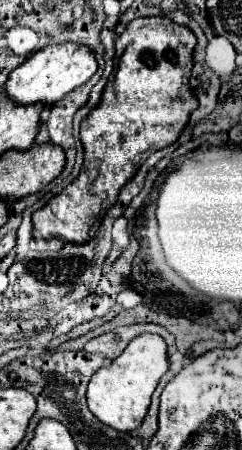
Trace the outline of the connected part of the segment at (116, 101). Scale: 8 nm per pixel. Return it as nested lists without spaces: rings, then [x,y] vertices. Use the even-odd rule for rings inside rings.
[[[166,16],[134,18],[116,38],[116,52],[120,52],[118,68],[106,84],[98,108],[92,108],[90,116],[86,116],[80,126],[80,140],[84,146],[82,170],[72,184],[68,184],[58,196],[54,196],[46,206],[32,214],[32,224],[44,240],[50,240],[50,236],[64,238],[74,244],[84,244],[86,240],[90,240],[90,236],[98,230],[102,216],[116,204],[120,188],[136,174],[138,162],[144,156],[168,144],[174,144],[180,138],[190,114],[198,108],[198,100],[190,86],[194,46],[196,36],[192,34],[192,30],[188,26],[174,24]]]

